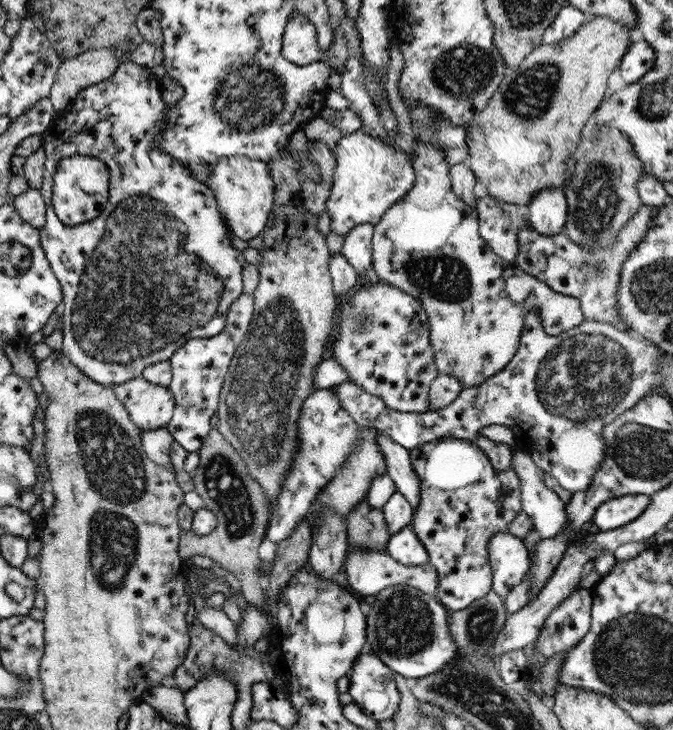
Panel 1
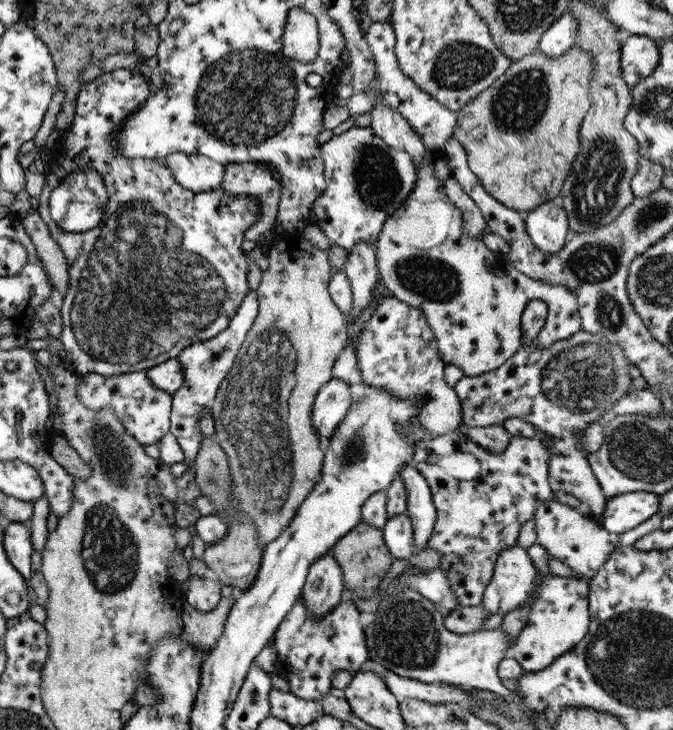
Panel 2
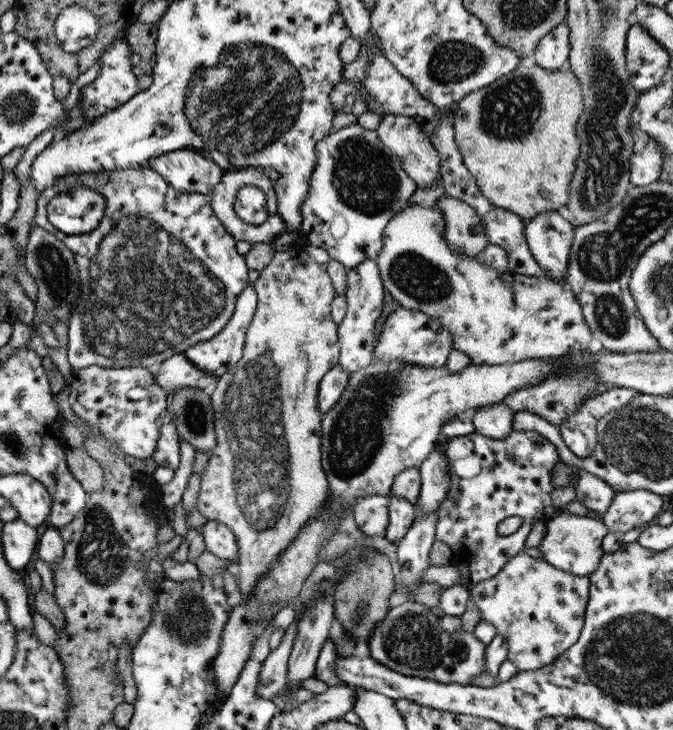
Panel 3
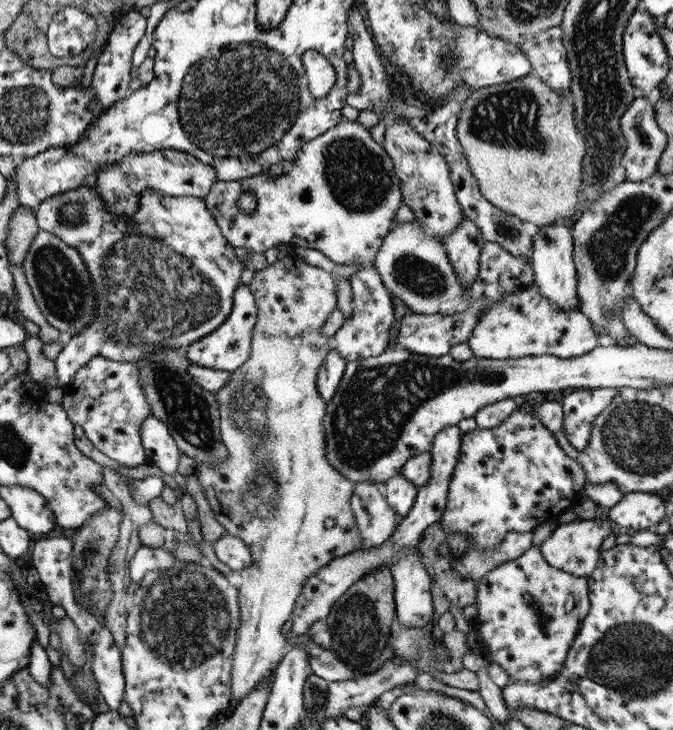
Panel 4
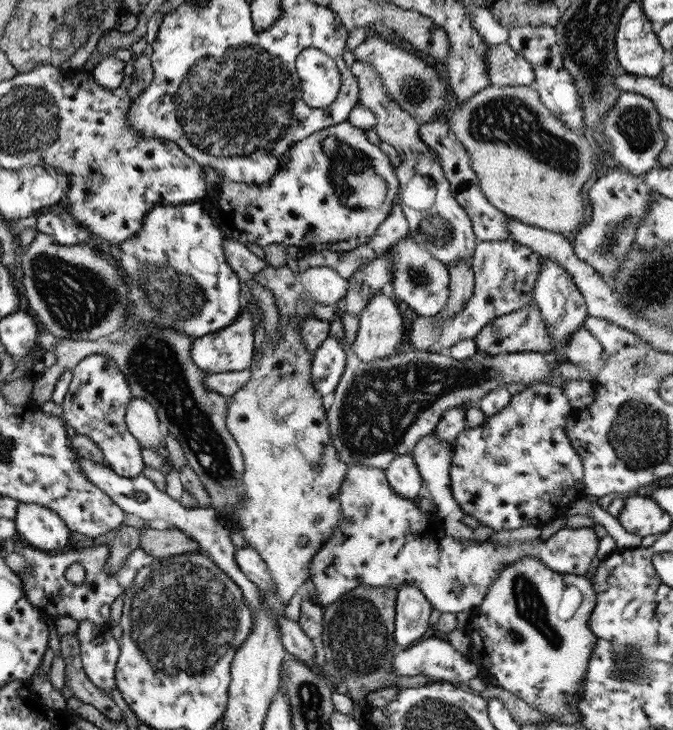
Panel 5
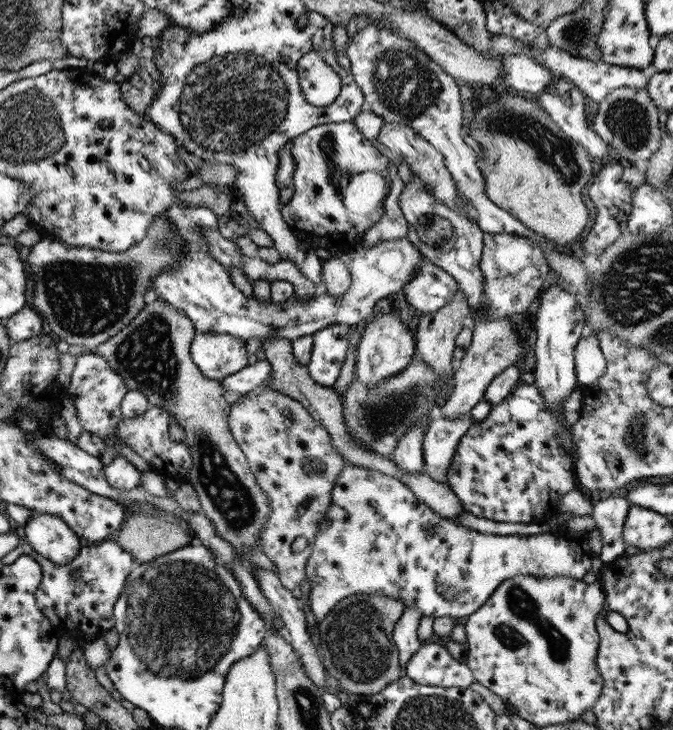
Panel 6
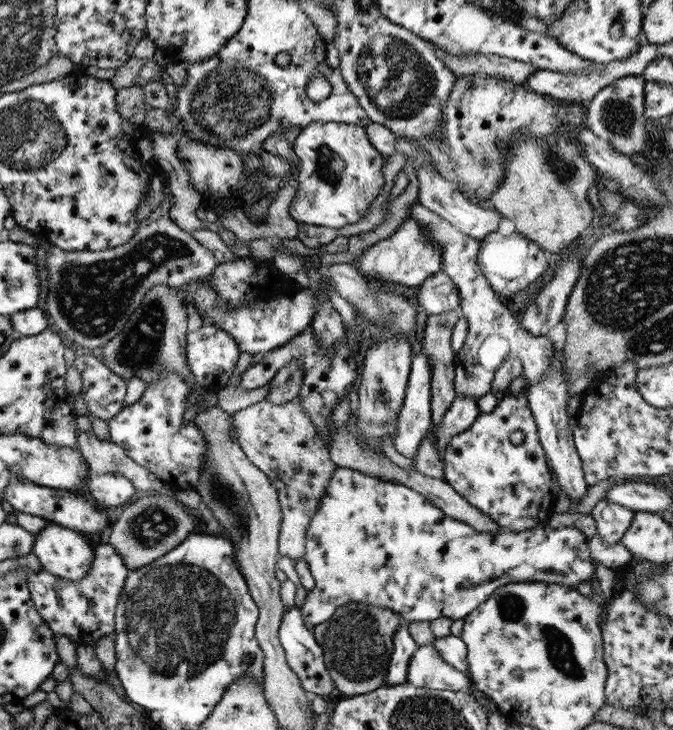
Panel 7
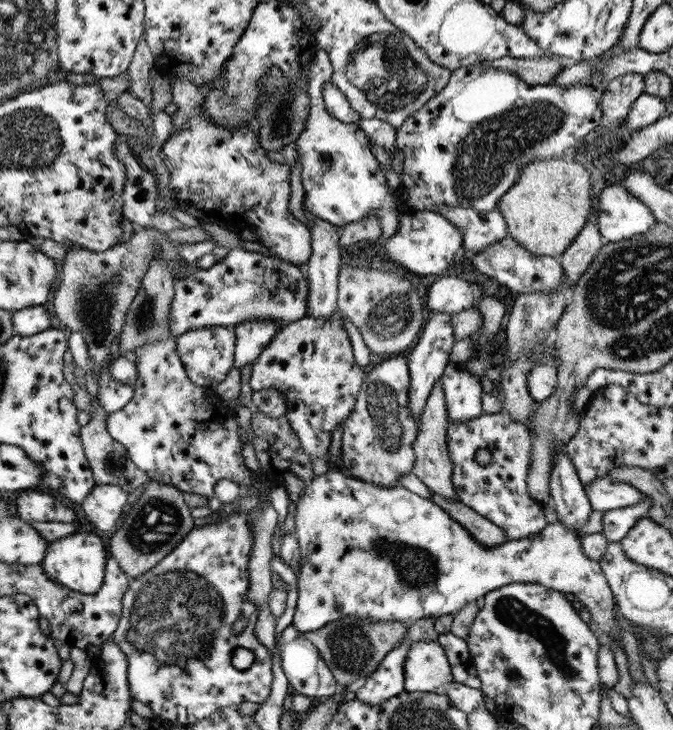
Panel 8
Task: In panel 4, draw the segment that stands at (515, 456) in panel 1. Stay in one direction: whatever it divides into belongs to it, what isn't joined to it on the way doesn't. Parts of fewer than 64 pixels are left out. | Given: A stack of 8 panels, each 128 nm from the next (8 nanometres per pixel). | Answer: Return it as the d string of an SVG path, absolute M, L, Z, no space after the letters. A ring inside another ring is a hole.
M604 517L595 520L578 520L573 522L558 522L551 534L542 542L540 549L543 560L552 568L573 576L587 577L597 565L603 539L615 532L615 528Z

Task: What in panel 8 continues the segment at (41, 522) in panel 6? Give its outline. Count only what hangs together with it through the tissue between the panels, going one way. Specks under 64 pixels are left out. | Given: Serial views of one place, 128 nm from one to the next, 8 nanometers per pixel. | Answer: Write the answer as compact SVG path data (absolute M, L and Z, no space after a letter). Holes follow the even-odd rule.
M84 531L47 542L45 557L40 566L51 579L61 586L81 594L93 594L101 586L105 564L105 548L101 543L101 538L91 532Z

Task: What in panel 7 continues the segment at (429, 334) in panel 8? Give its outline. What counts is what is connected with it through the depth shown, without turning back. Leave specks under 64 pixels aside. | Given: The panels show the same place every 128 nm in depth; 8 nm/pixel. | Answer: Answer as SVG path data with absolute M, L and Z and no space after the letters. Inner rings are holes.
M415 354L410 359L410 371L406 389L404 390L404 398L400 411L398 413L395 436L393 436L392 446L403 456L413 460L415 451L419 447L419 441L423 439L428 427L430 426L430 386L431 386L431 369L428 357L424 354Z

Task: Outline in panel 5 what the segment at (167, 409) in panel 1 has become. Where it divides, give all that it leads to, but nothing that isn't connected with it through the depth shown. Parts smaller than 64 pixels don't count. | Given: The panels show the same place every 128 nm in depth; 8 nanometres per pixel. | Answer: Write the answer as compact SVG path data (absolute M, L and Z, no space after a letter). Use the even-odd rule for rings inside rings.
M85 356L71 369L71 382L60 404L63 417L75 434L83 434L101 450L107 466L123 478L141 475L141 446L129 434L124 424L127 403L131 401L131 390L119 368L105 356Z

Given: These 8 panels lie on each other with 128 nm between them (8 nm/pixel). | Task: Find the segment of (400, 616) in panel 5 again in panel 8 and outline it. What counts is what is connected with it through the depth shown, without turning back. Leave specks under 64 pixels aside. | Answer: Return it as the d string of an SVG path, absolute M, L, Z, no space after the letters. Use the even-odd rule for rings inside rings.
M404 637L395 648L385 654L375 671L354 688L354 698L365 706L377 706L403 692L403 659L407 649L409 641Z

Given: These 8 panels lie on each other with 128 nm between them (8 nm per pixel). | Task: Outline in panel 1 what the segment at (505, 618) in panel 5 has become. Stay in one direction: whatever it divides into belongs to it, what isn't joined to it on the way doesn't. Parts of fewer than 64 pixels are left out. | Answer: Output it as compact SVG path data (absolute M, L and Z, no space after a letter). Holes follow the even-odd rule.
M509 530L491 536L487 544L487 560L492 575L490 590L499 598L506 597L523 580L530 568L525 545L522 540L509 534ZM573 589L565 599L561 599L557 603L557 607L553 607L549 615L545 615L541 629L537 631L537 637L533 639L531 644L524 647L525 660L527 660L527 671L533 668L539 668L551 656L555 656L557 652L566 652L572 649L585 636L590 627L591 612L591 593L588 589Z

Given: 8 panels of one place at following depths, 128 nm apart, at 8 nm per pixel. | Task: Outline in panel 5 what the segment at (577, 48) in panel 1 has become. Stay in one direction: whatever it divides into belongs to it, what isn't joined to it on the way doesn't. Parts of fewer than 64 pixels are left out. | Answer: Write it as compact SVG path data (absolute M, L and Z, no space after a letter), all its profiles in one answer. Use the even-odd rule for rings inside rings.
M489 84L461 107L441 112L441 118L445 118L451 135L469 154L470 168L491 206L523 224L564 236L569 236L569 232L583 222L579 190L593 172L591 163L595 146L587 138L571 132L557 116L553 116L530 86L497 87Z

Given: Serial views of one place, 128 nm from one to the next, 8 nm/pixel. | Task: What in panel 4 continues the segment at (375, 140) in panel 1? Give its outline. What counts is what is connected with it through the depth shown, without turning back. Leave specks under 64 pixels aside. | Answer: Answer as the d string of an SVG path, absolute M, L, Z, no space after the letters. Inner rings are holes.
M342 119L341 123L337 123L335 126L327 129L327 131L321 133L317 137L309 141L305 141L305 144L301 145L299 148L299 155L295 157L293 161L293 167L285 170L281 175L270 176L267 172L260 173L259 175L249 176L243 178L243 180L229 180L225 181L215 181L209 192L202 198L205 206L210 210L215 224L219 227L222 237L226 239L227 244L237 248L246 248L251 252L265 252L267 248L271 248L279 243L288 243L296 247L297 251L302 249L315 249L322 252L327 258L331 258L331 261L337 264L343 263L361 263L362 265L372 264L373 258L377 254L377 249L381 245L381 241L387 232L389 232L391 226L393 225L393 212L391 210L397 210L401 204L401 182L395 176L393 169L393 162L384 152L384 148L373 140L369 131L365 129L362 125L356 122L351 122ZM247 193L253 194L253 200L255 200L255 209L251 213L244 212L243 207L243 196Z

